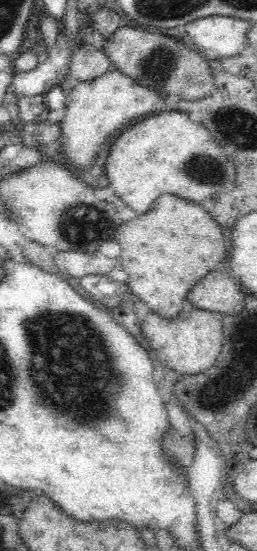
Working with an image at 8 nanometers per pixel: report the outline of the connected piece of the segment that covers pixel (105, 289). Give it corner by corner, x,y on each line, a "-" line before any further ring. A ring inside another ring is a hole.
85,275
79,279
79,284
89,291
95,301
107,308
119,307
131,297
131,291
126,284
111,280
105,275

